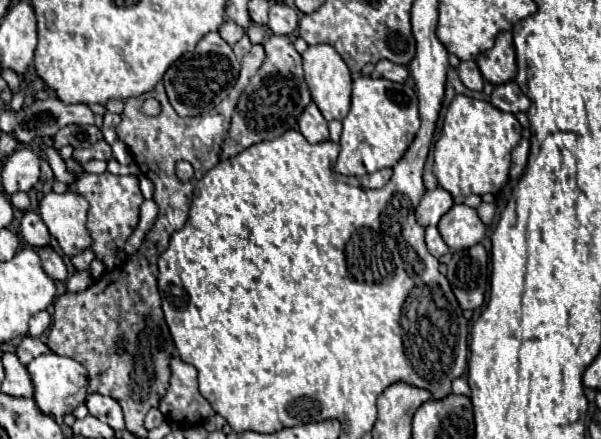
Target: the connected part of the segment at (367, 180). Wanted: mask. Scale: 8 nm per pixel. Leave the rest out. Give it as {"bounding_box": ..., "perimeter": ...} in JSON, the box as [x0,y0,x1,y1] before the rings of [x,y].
{"bounding_box":[359,168,391,188],"perimeter":[[[383,168],[383,170],[377,170],[373,174],[365,174],[359,178],[359,182],[365,186],[365,188],[381,188],[387,184],[387,180],[391,178],[391,168]]]}

